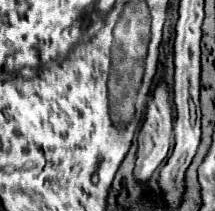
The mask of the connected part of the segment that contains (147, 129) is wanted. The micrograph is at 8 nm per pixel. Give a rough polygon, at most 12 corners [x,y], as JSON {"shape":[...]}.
{"shape":[[156,88],[138,136],[134,180],[144,186],[172,146],[168,88]]}

